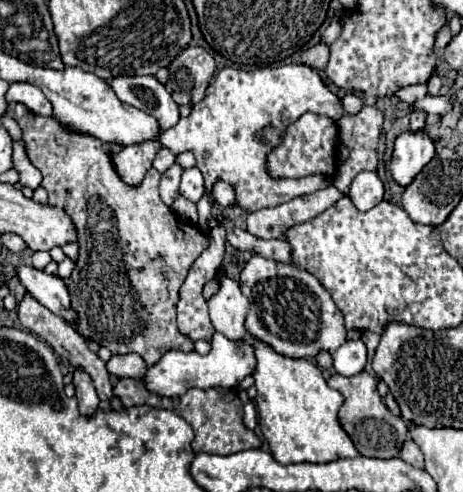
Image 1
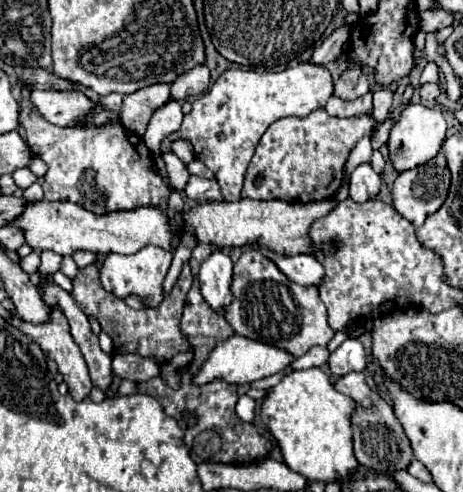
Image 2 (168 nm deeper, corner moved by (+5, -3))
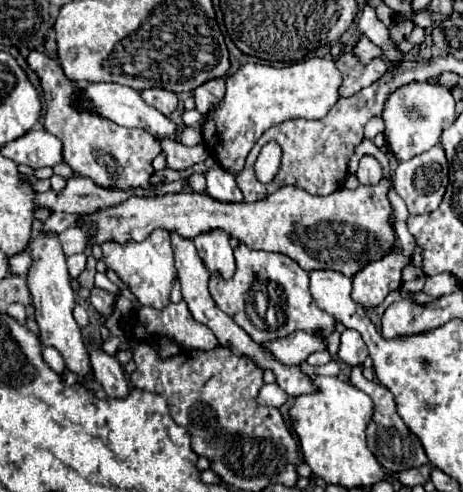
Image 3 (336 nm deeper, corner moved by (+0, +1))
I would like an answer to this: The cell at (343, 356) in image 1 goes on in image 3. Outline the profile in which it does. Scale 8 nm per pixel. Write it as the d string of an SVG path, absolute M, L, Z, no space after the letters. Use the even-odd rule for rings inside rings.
M345 329L341 333L341 347L339 347L339 359L351 367L361 365L367 359L367 345L363 337L355 329Z

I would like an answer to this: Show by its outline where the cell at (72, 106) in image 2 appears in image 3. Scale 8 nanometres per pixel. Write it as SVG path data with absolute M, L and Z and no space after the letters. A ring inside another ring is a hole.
M91 83L89 87L83 89L83 95L77 101L77 107L79 109L89 109L93 113L99 113L101 117L107 117L107 119L111 119L111 121L115 121L117 125L123 125L123 127L145 129L147 133L151 133L157 139L171 139L171 141L175 141L177 125L167 115L163 115L161 111L157 111L151 105L147 105L141 99L139 91L135 91L135 89L127 87L127 85L119 85L119 83Z

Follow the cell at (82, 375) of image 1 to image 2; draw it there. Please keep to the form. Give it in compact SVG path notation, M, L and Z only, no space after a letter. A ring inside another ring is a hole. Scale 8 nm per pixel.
M54 309L54 311L50 311L50 321L44 323L44 325L28 325L28 323L24 323L24 321L16 321L14 325L16 325L18 329L22 329L28 337L32 337L32 341L36 341L36 343L44 349L44 353L46 353L50 359L54 359L54 361L58 363L58 369L60 369L60 373L62 373L62 377L64 377L64 383L68 385L70 395L72 395L76 401L84 401L84 399L90 395L92 379L90 379L90 375L88 375L88 367L86 367L86 361L84 361L84 357L82 357L78 345L74 343L72 335L68 333L68 325L66 325L66 321L64 321L64 315L62 315L58 309Z

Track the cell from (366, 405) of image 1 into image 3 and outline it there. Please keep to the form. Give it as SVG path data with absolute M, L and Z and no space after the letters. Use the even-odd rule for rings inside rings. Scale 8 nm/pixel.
M363 366L352 368L351 383L357 389L361 389L363 393L367 393L373 399L373 403L375 403L375 413L373 413L373 419L371 419L371 423L367 427L367 443L369 443L369 449L373 451L373 455L377 457L377 461L389 473L399 473L399 471L405 471L405 469L411 469L411 467L421 467L421 465L429 463L429 459L427 459L427 455L423 451L421 441L409 431L409 427L397 415L393 393L387 387L383 387L381 383L377 383L377 381L367 381L363 377ZM391 427L393 427L393 431L391 431Z

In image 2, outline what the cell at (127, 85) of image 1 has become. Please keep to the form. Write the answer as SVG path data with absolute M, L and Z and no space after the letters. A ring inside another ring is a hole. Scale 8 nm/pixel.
M170 99L168 103L164 103L162 107L158 107L152 113L148 127L146 127L146 133L142 135L142 141L146 143L152 157L160 157L162 139L168 133L176 131L180 127L180 121L182 121L182 109L180 109L180 103L174 99Z

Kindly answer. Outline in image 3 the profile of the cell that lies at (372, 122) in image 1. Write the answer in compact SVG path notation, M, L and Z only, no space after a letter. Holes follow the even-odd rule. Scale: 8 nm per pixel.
M345 51L337 61L335 61L337 69L343 75L343 85L339 89L341 97L349 97L353 93L357 93L359 89L363 89L365 85L371 85L373 81L377 81L385 71L387 71L387 63L381 57L371 59L367 65L363 65L359 61L359 57L351 51Z

